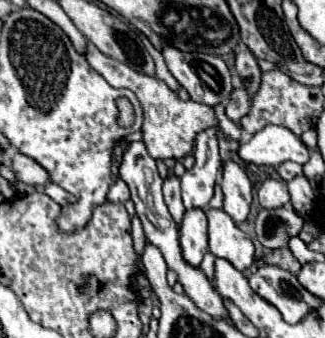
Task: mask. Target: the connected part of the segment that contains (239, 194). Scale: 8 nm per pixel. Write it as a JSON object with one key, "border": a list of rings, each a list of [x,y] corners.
{"border":[[[235,162],[225,164],[221,188],[223,188],[223,194],[225,194],[223,210],[233,218],[235,224],[247,220],[251,200],[253,200],[251,198],[253,188],[251,188],[251,182],[249,182],[247,174]]]}

